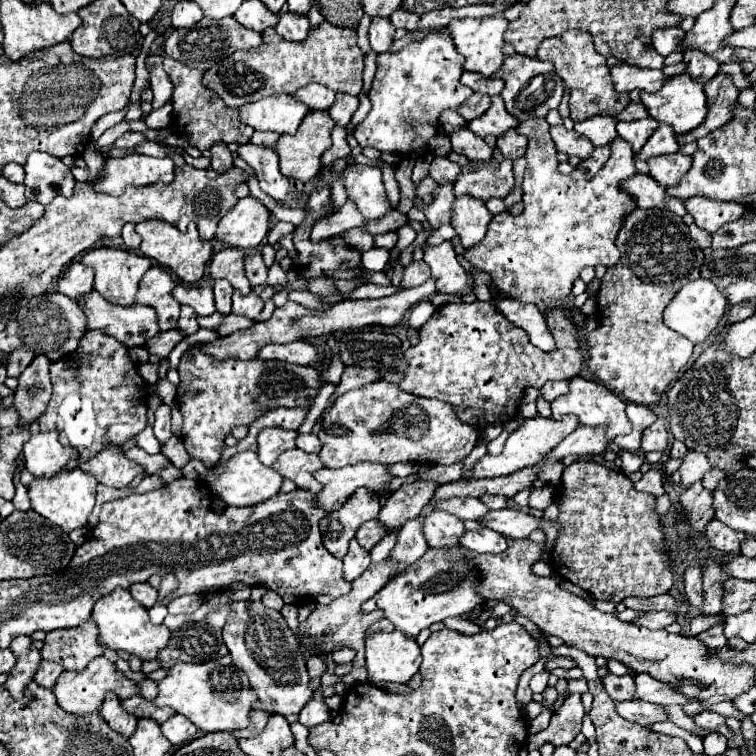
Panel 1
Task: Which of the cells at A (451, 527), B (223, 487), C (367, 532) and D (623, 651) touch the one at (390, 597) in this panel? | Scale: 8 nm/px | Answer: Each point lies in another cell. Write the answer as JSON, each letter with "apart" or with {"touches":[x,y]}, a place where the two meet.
{"A":{"touches":[443,547]},"B":"apart","C":"apart","D":{"touches":[478,581]}}

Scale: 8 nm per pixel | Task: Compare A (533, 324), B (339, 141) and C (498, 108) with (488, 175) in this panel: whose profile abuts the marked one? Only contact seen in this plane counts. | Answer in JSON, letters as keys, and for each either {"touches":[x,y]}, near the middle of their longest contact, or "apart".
{"A":"apart","B":"apart","C":"apart"}

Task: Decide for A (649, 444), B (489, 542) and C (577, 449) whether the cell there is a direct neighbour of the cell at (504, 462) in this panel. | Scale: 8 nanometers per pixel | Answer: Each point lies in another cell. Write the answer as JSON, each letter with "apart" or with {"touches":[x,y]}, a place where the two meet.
{"A":"apart","B":"apart","C":{"touches":[561,441]}}

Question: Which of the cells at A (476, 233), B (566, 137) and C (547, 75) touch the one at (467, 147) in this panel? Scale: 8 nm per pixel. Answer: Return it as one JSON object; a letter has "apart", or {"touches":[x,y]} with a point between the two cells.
{"A":"apart","B":"apart","C":"apart"}

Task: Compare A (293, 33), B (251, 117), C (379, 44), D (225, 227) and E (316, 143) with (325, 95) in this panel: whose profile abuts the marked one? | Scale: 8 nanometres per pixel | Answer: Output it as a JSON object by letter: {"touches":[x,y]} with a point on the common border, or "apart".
{"A":"apart","B":{"touches":[300,102]},"C":"apart","D":"apart","E":{"touches":[318,110]}}

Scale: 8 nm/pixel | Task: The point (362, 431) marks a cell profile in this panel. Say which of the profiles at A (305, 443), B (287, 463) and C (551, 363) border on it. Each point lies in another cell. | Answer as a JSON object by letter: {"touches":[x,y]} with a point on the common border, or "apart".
{"A":{"touches":[320,443]},"B":{"touches":[321,460]},"C":{"touches":[441,401]}}

